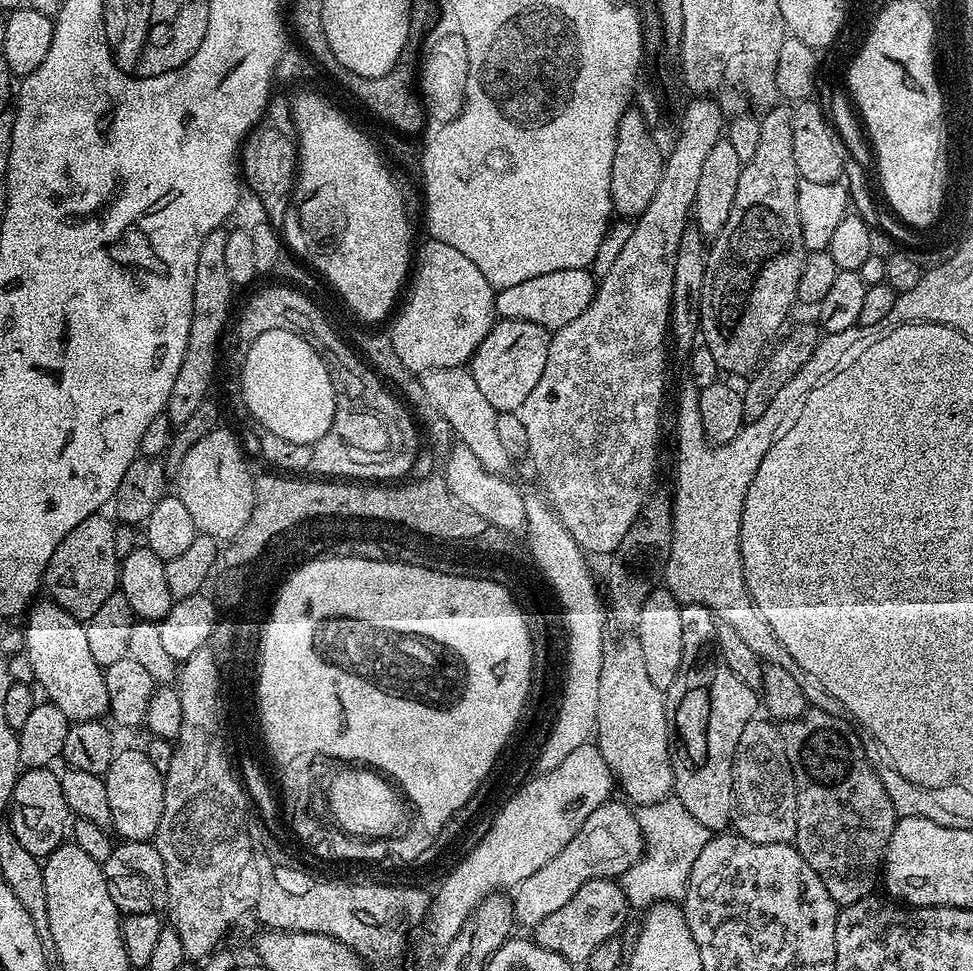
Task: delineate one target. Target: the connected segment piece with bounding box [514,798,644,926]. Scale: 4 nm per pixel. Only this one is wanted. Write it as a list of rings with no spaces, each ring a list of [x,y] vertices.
[[[613,798],[598,806],[598,810],[582,822],[582,830],[578,830],[578,834],[574,834],[574,838],[570,838],[570,842],[566,842],[566,846],[562,846],[546,866],[542,866],[542,870],[534,870],[530,878],[516,885],[515,919],[520,924],[540,924],[554,914],[554,910],[566,906],[587,880],[623,877],[624,872],[640,860],[644,854],[644,835],[636,821],[635,811],[627,803],[619,804],[618,800]]]

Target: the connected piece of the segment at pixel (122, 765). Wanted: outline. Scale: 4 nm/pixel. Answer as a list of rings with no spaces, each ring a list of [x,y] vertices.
[[[128,748],[125,752],[117,751],[113,755],[108,771],[103,777],[112,815],[111,831],[117,837],[120,835],[121,841],[151,841],[162,819],[165,773],[154,767],[147,751],[140,749],[139,752],[136,748]]]

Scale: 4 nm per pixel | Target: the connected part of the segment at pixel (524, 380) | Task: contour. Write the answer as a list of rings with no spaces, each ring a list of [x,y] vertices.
[[[497,319],[486,334],[486,338],[482,338],[482,342],[471,358],[470,371],[478,390],[482,390],[486,402],[490,402],[490,406],[494,406],[497,412],[519,412],[522,402],[526,402],[530,390],[534,390],[534,385],[538,383],[538,378],[542,378],[542,370],[546,370],[549,339],[549,329],[538,326],[534,322],[501,319]]]

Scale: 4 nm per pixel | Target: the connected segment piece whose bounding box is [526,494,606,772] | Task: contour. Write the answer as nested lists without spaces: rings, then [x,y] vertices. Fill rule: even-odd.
[[[537,494],[537,496],[529,495],[526,500],[526,507],[528,509],[527,514],[527,525],[526,525],[526,537],[528,536],[528,548],[532,551],[532,560],[536,563],[536,568],[538,571],[544,575],[544,580],[546,583],[552,587],[552,592],[556,595],[556,600],[560,603],[560,608],[564,611],[564,628],[563,631],[566,633],[566,667],[563,669],[562,676],[564,676],[564,693],[560,696],[560,709],[556,712],[556,721],[552,724],[552,729],[548,732],[548,737],[543,737],[543,744],[540,748],[540,754],[536,758],[535,767],[539,769],[540,772],[549,772],[550,770],[554,770],[554,766],[558,766],[558,762],[562,762],[572,753],[573,750],[578,750],[578,746],[582,746],[583,744],[589,743],[593,739],[594,733],[596,731],[596,715],[598,714],[598,678],[600,677],[600,666],[602,662],[602,658],[604,657],[604,649],[606,647],[606,641],[604,641],[604,620],[606,622],[606,618],[600,614],[600,608],[602,612],[602,600],[596,597],[596,588],[598,592],[598,584],[592,581],[592,576],[588,570],[588,564],[584,559],[586,559],[586,553],[584,549],[578,546],[578,542],[574,542],[574,538],[568,531],[566,530],[566,526],[560,521],[558,518],[558,514],[550,507],[547,499],[543,495]]]

